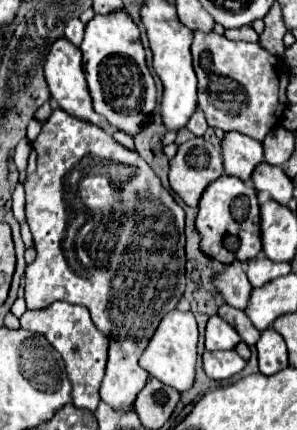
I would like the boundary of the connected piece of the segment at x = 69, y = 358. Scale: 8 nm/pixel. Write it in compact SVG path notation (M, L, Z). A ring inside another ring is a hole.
M56 301L44 309L28 309L20 317L20 325L28 331L44 333L44 337L62 355L62 359L66 363L66 373L72 383L72 403L76 407L86 407L86 409L94 411L100 403L98 389L100 389L100 383L102 383L102 377L106 371L106 363L108 363L106 355L108 355L110 337L94 325L90 311L84 305Z

